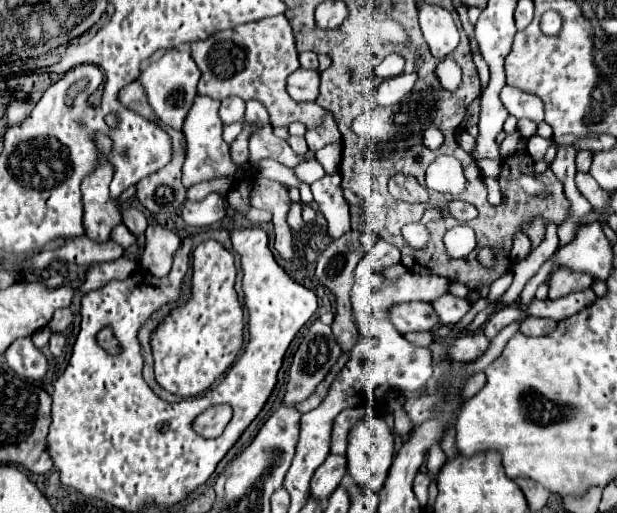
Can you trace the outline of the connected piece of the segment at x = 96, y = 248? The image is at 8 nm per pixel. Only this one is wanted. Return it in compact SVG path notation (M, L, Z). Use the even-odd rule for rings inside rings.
M89 237L81 239L71 239L67 241L61 249L55 251L55 257L75 263L75 265L85 265L89 267L91 263L103 263L103 261L115 261L123 255L123 247L117 245L115 241L105 241L97 243Z

